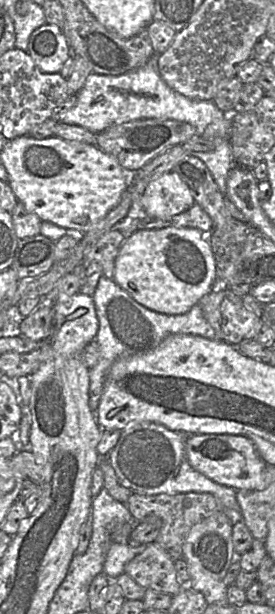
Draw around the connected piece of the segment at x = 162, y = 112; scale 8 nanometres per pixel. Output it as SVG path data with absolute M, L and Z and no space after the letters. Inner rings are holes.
M155 54L144 66L122 75L91 72L76 94L75 106L61 117L60 122L82 126L98 134L110 126L141 119L172 119L196 128L206 128L213 122L233 115L222 112L212 100L191 99L170 88L160 75L158 55Z

